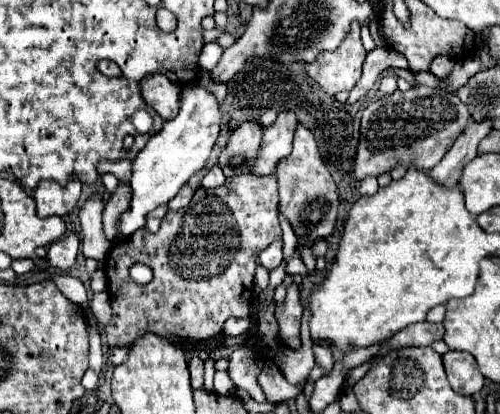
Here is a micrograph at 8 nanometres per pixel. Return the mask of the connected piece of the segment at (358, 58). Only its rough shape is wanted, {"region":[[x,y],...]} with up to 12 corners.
{"region":[[361,26],[305,71],[329,95],[351,91],[367,51]]}

